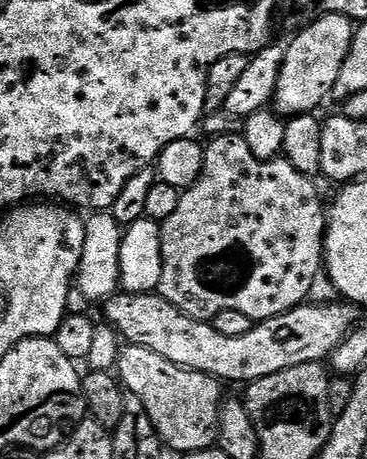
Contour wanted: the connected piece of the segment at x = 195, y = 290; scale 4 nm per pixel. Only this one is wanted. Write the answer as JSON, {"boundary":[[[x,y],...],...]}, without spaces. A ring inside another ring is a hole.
{"boundary":[[[238,133],[223,134],[220,138],[215,138],[210,143],[206,143],[203,151],[203,167],[201,176],[190,186],[188,190],[182,191],[179,195],[177,212],[169,216],[162,222],[161,229],[161,256],[163,257],[163,271],[161,272],[161,284],[158,293],[163,295],[169,304],[173,304],[181,312],[185,312],[190,318],[200,320],[213,320],[217,312],[245,312],[252,323],[264,322],[273,316],[281,316],[293,308],[304,305],[311,297],[313,280],[325,266],[325,235],[327,233],[328,215],[325,213],[325,202],[319,195],[319,190],[315,187],[316,179],[309,174],[297,172],[293,164],[285,157],[274,158],[273,160],[257,160],[253,152],[249,152],[249,144]]]}

